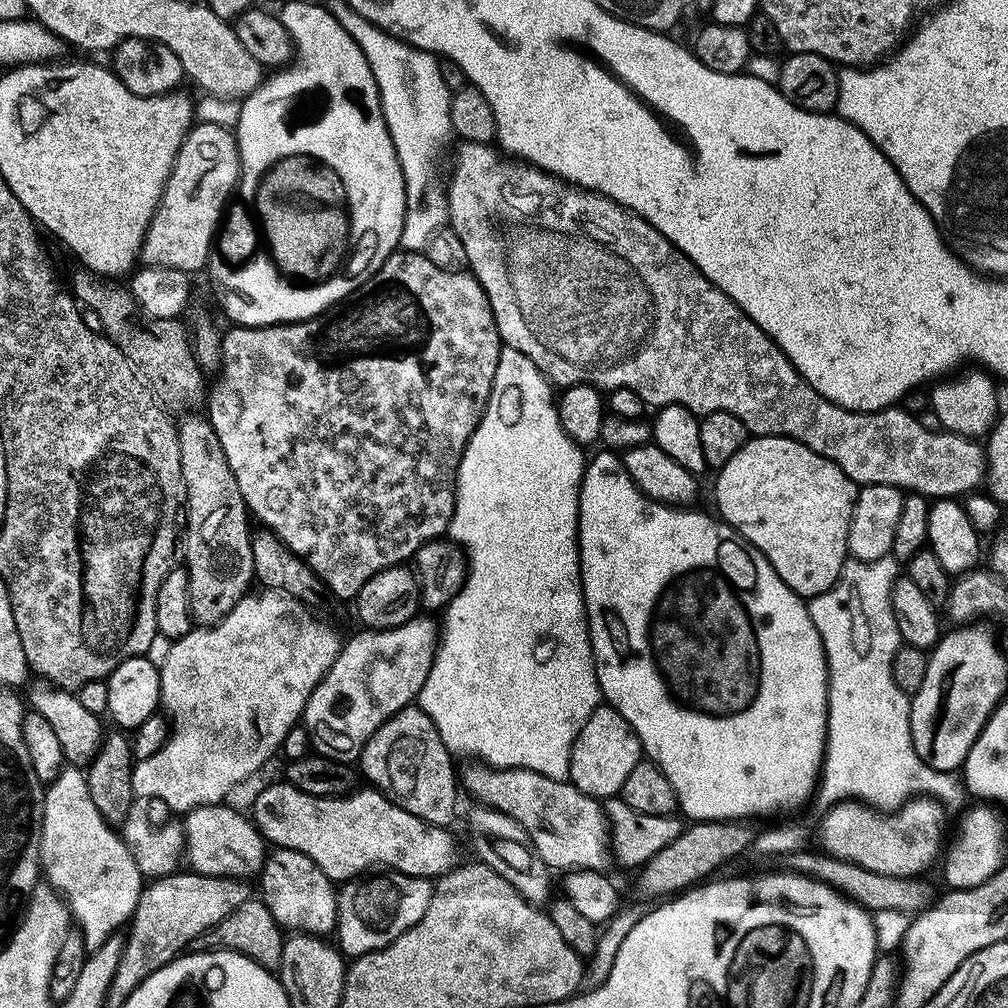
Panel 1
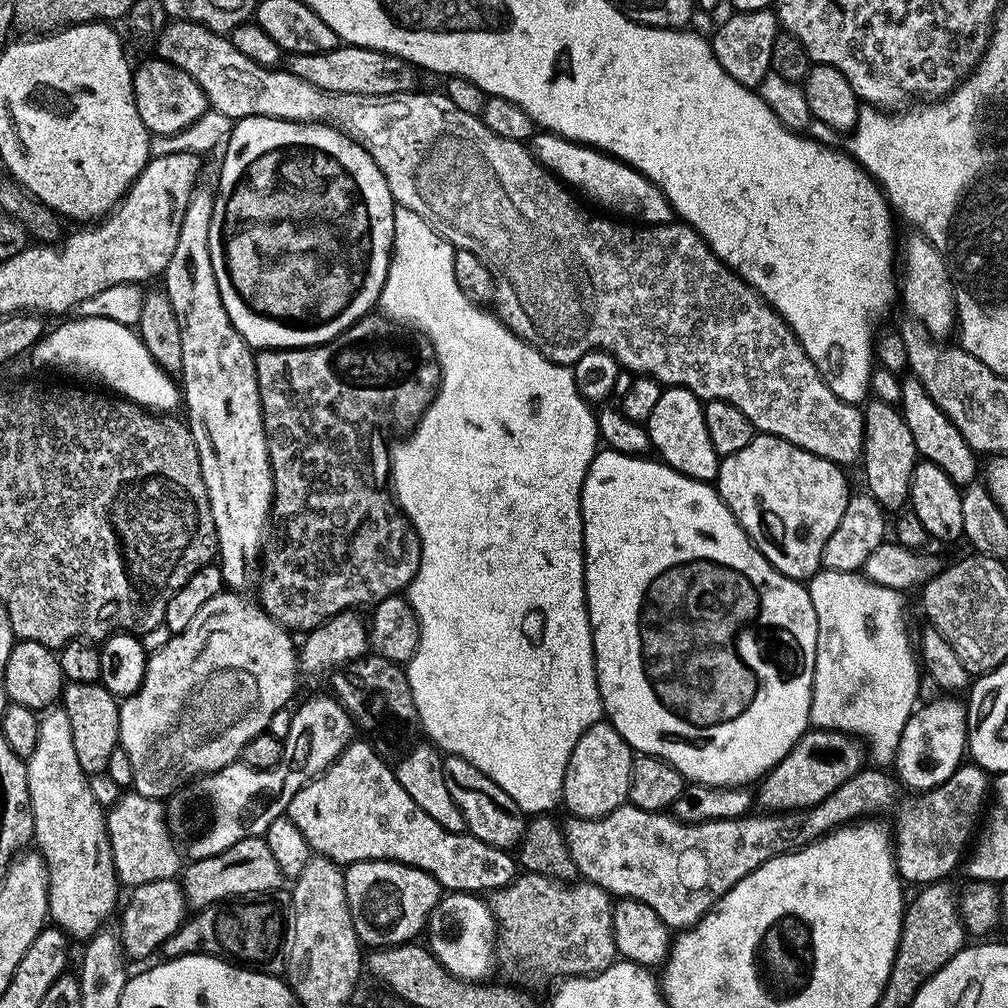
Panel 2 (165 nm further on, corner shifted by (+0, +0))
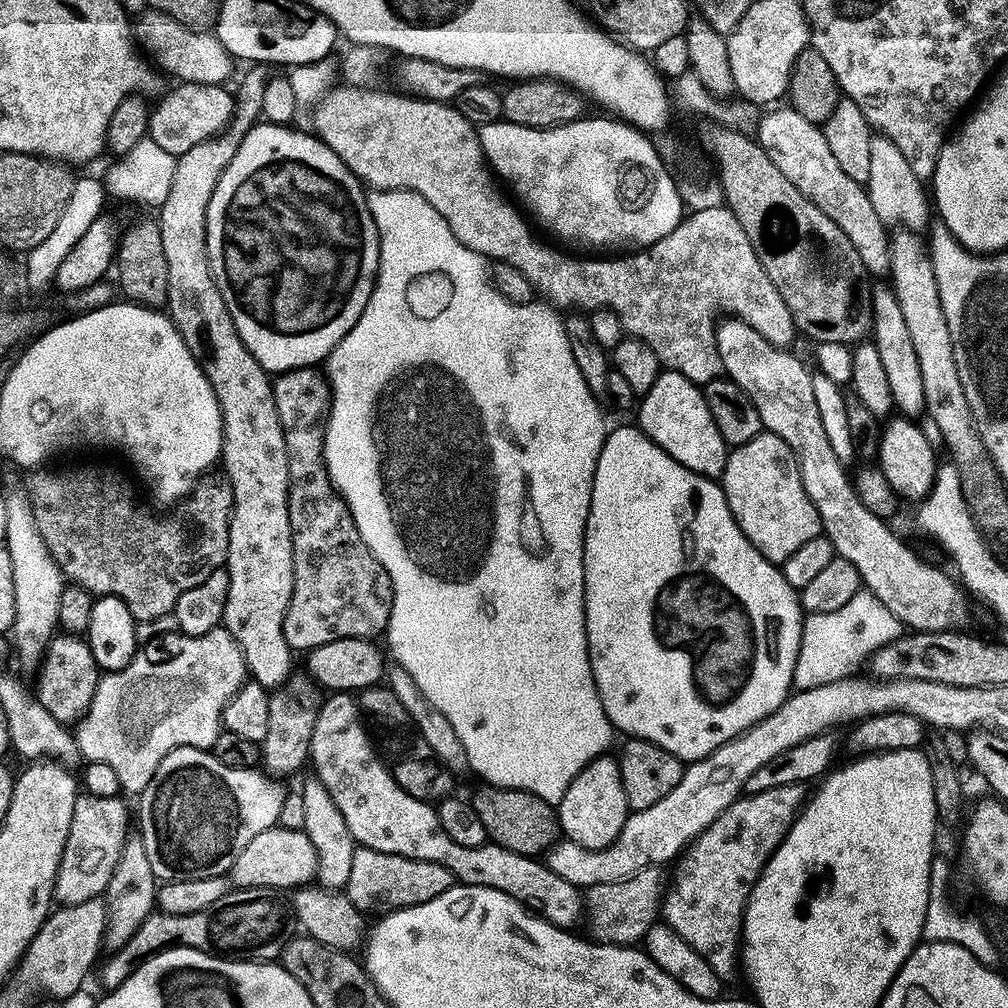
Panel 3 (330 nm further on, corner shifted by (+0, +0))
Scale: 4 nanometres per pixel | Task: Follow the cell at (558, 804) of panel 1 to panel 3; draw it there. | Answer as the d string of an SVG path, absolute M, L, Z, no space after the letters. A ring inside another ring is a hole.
M791 784L741 795L688 845L679 861L676 885L663 893L663 919L691 948L698 950L706 962L710 962L721 981L728 982L735 972L737 975L744 908L756 880L764 873L768 860L776 853L804 807L804 791L805 785Z

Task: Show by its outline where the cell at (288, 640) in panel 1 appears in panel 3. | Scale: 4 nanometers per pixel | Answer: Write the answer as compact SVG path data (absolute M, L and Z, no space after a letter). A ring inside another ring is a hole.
M223 626L201 636L183 636L179 630L155 636L137 647L135 658L122 670L101 675L88 713L74 728L80 755L85 761L105 763L114 770L125 793L140 792L156 780L158 766L170 750L182 746L211 749L222 728L218 717L249 676L248 664L238 642Z

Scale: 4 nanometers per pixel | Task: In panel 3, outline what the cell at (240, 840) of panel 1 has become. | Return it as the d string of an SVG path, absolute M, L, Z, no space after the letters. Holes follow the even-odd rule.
M77 795L74 802L74 818L70 822L70 834L66 838L66 846L62 850L56 875L54 896L61 905L95 900L107 893L112 871L118 866L124 843L130 835L128 808L121 800L119 795Z

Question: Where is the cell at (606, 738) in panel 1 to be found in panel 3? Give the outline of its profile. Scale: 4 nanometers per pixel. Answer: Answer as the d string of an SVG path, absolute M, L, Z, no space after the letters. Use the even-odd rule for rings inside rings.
M605 754L592 760L570 782L558 805L560 830L567 839L587 848L605 848L618 838L630 811L622 786L620 761Z

